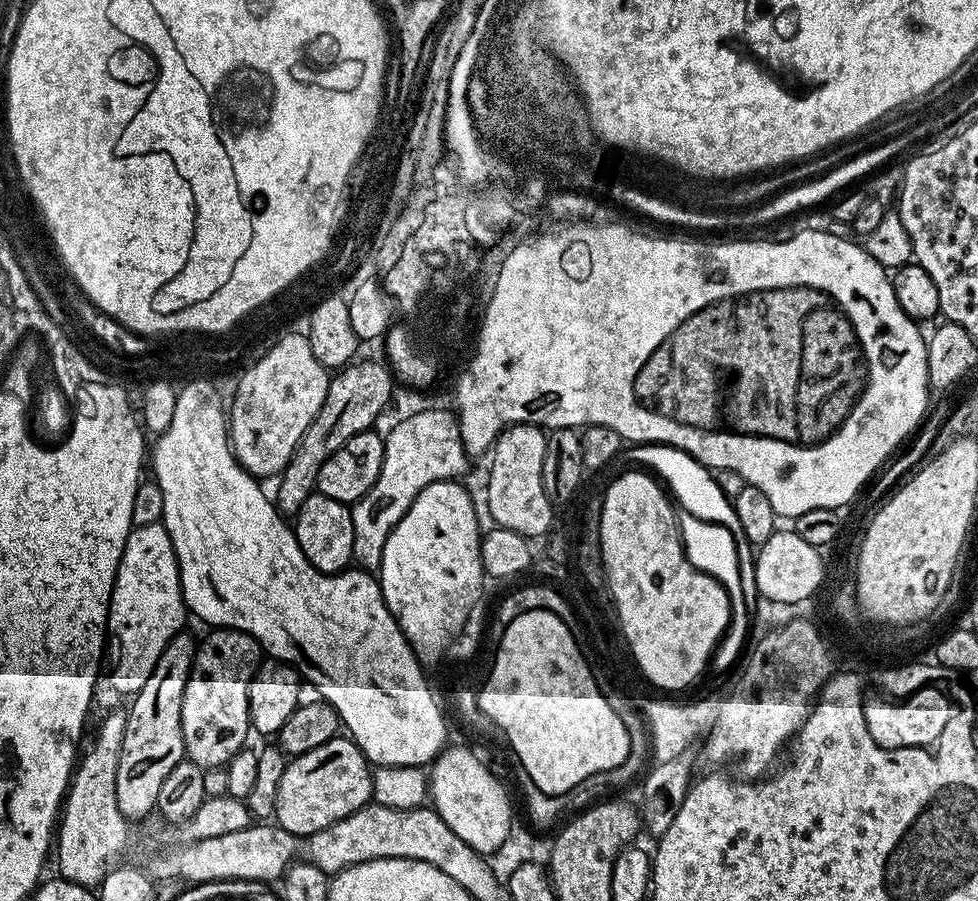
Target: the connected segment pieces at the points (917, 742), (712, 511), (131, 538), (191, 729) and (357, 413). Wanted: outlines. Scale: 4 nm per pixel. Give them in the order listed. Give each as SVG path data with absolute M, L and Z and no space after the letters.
M923 685L896 706L893 701L867 701L864 706L864 717L871 738L884 749L900 749L911 747L931 747L939 740L942 731L952 717L954 711L951 699L933 685Z
M644 446L639 449L639 452L641 458L649 464L647 467L663 481L667 491L674 497L675 503L681 509L684 507L683 511L687 515L697 516L699 520L705 520L730 530L738 558L738 582L742 582L742 594L746 597L746 606L749 610L755 609L758 593L756 591L756 552L754 545L750 542L750 538L746 538L742 525L738 523L738 514L732 509L732 501L726 498L726 494L722 494L722 490L718 490L718 482L714 482L711 471L705 468L703 464L699 464L693 456L683 452L681 448Z
M159 521L133 527L123 548L108 607L109 633L117 644L110 684L118 693L133 696L146 684L162 650L185 627L185 614L180 567L169 532Z
M232 628L213 629L205 640L199 641L196 658L192 662L192 673L186 682L186 694L182 698L182 738L187 759L193 760L199 768L222 768L227 765L240 748L249 743L248 691L252 675L256 673L262 652L256 640L242 631Z
M379 359L352 362L329 379L322 410L318 410L314 422L306 426L306 434L302 434L290 462L278 477L280 485L276 488L276 496L274 492L274 503L281 513L299 512L306 498L310 498L316 491L316 479L318 470L322 470L322 462L343 448L347 440L354 438L354 434L367 432L375 425L378 412L392 398L393 389L393 373L389 371L388 364Z

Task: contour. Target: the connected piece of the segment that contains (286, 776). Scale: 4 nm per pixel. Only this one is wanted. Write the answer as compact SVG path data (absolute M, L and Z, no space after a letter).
M335 738L289 759L276 791L275 823L295 836L309 836L354 814L372 800L373 765L350 738Z

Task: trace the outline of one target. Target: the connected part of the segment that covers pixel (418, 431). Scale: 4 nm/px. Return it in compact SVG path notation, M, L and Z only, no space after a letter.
M429 406L421 413L411 415L406 421L399 422L398 426L395 426L394 430L384 437L382 470L378 470L378 478L374 482L374 486L370 486L368 493L351 505L352 521L354 522L353 561L364 570L379 569L386 538L390 538L394 526L398 526L398 522L404 517L406 510L410 510L414 498L418 498L418 494L422 494L422 490L426 490L426 486L430 486L434 482L460 478L460 475L467 470L468 463L470 463L470 457L467 450L464 449L464 443L460 437L460 421L449 409L447 412L444 408Z

